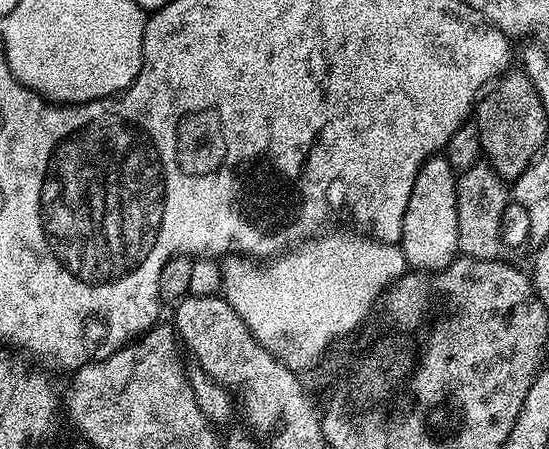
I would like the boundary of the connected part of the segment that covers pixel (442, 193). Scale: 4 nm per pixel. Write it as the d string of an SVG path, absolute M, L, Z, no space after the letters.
M442 154L431 156L418 170L418 178L414 178L410 202L406 202L406 214L402 218L402 238L399 246L409 265L421 273L441 272L460 252L457 179L457 173L452 171L450 162Z

